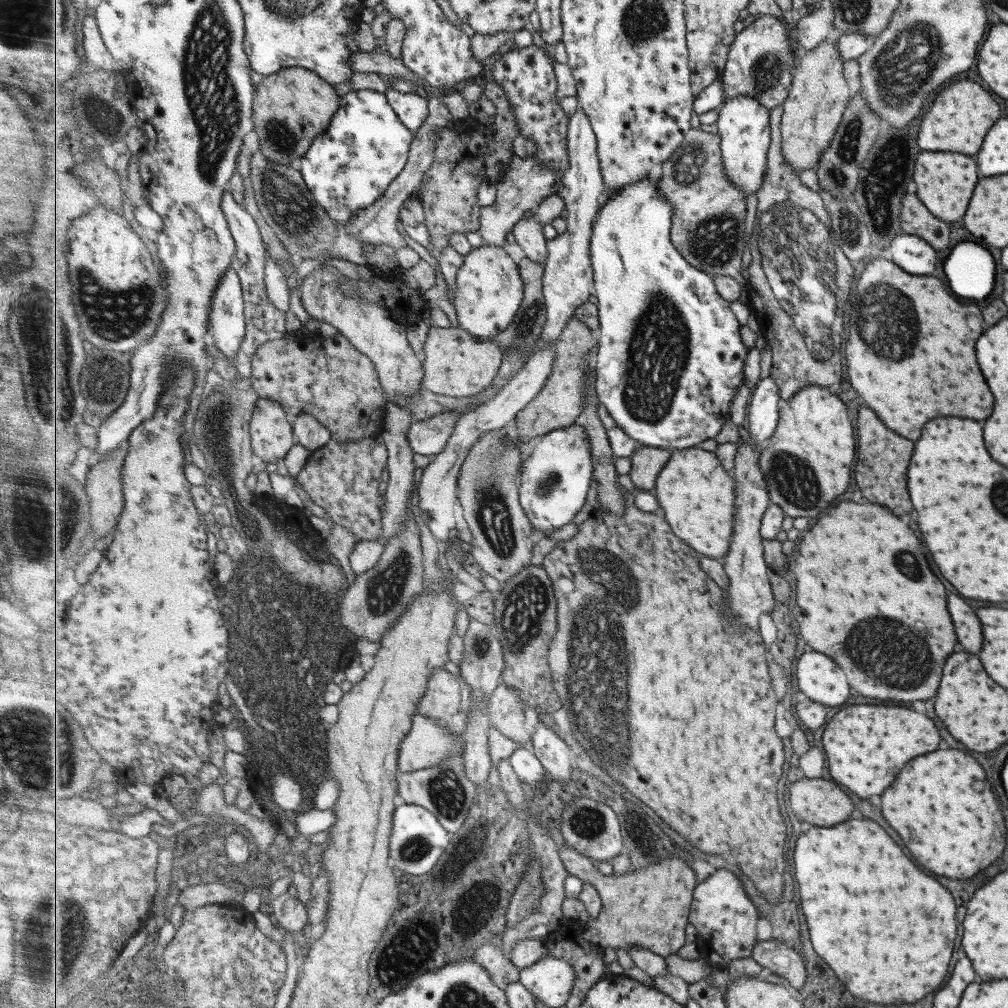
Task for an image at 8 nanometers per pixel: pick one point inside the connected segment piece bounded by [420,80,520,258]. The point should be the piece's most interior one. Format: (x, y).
(468, 153)

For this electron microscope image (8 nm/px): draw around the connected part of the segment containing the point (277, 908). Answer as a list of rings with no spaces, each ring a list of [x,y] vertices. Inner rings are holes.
[[[287,892],[275,898],[271,913],[274,914],[280,925],[293,936],[299,934],[308,923],[307,905]]]

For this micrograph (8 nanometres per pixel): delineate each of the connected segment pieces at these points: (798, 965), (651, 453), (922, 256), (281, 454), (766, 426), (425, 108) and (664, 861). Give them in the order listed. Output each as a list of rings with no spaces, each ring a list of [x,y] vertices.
[[[770,939],[755,944],[752,956],[762,967],[768,968],[797,990],[803,989],[807,978],[807,966],[803,956],[791,946],[791,943]]]
[[[639,446],[630,458],[629,476],[639,490],[654,491],[661,471],[672,457],[673,450],[661,447]]]
[[[901,234],[891,240],[891,262],[907,274],[931,274],[935,268],[935,250],[917,236]]]
[[[260,398],[257,401],[250,424],[250,435],[252,449],[258,464],[283,463],[284,459],[288,457],[289,451],[297,445],[294,425],[289,422],[287,411],[280,402],[269,398]]]
[[[771,376],[757,382],[751,391],[752,400],[747,407],[748,431],[753,446],[761,449],[780,425],[783,403],[780,386]]]
[[[392,88],[387,90],[386,95],[405,126],[417,133],[430,115],[429,99],[419,96],[413,90],[401,93]]]
[[[671,854],[639,870],[629,870],[624,875],[605,875],[593,869],[586,879],[598,890],[602,898],[603,910],[597,917],[597,922],[586,924],[584,938],[593,944],[601,944],[605,948],[607,946],[613,949],[622,948],[626,952],[635,945],[639,945],[664,957],[675,955],[675,952],[687,943],[686,930],[690,923],[692,904],[696,898],[696,888],[699,885],[697,875],[679,854]]]

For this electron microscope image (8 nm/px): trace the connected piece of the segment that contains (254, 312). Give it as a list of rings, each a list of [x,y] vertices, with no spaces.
[[[231,190],[225,192],[223,206],[237,246],[237,271],[244,290],[245,316],[248,324],[248,334],[240,346],[239,354],[236,356],[236,367],[240,376],[251,379],[253,355],[258,352],[258,348],[262,344],[269,342],[271,338],[280,339],[287,334],[287,326],[285,326],[287,320],[285,320],[285,312],[275,308],[273,302],[267,296],[267,286],[265,286],[265,264],[267,264],[265,254],[267,254],[267,250],[260,226],[244,206],[234,200]]]

